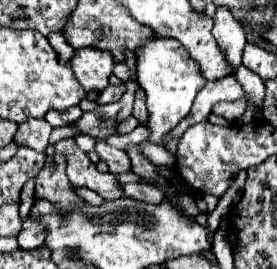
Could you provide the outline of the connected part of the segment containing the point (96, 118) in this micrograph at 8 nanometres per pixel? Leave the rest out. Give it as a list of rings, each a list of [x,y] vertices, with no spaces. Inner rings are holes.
[[[126,83],[126,93],[108,105],[100,105],[100,113],[84,113],[80,117],[80,121],[76,123],[76,127],[96,139],[106,139],[110,135],[116,135],[116,129],[120,125],[120,121],[124,121],[126,117],[132,115],[132,101],[134,101],[134,93],[138,89],[136,83]]]

